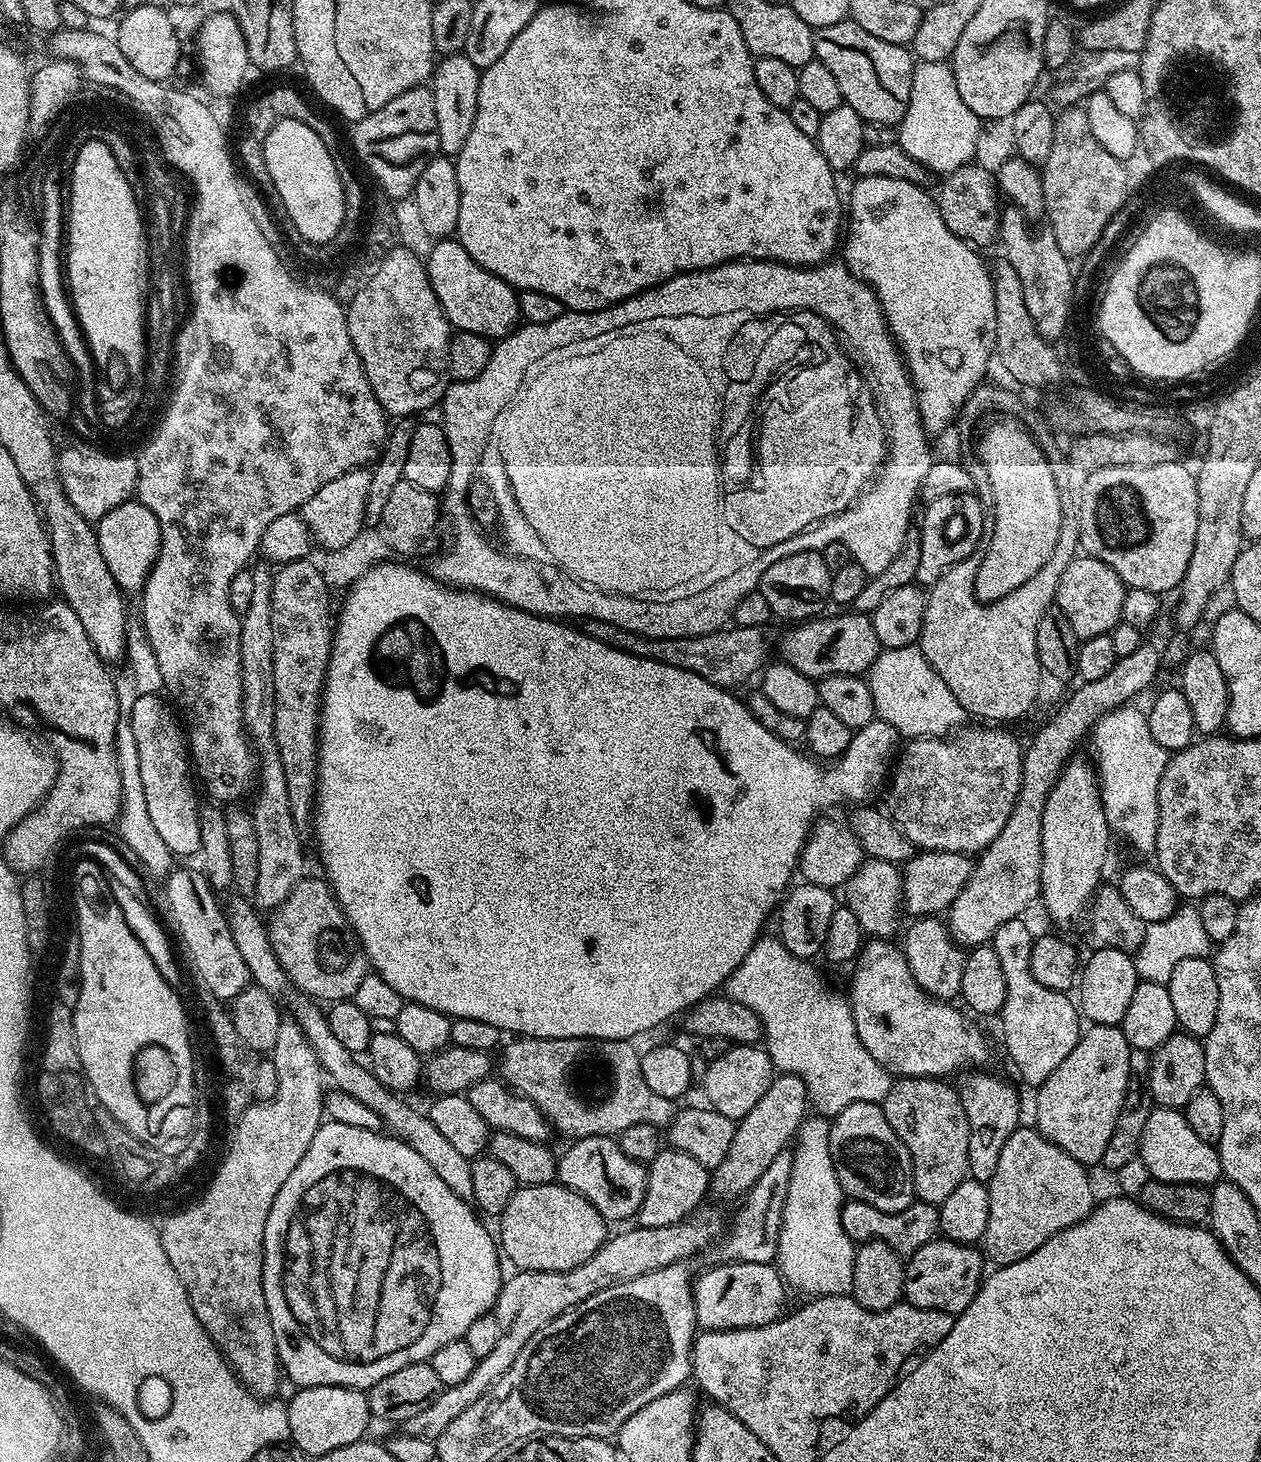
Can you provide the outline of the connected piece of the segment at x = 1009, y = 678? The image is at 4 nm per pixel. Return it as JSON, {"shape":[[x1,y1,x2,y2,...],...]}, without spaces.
{"shape":[[1072,510,1062,518,1062,530,1058,534,1058,546,1054,546,1054,554,1018,590,1006,594,1006,598,996,600,993,604,985,604,975,596,974,577,976,575,977,561,969,558,950,566,938,578,938,582,931,585,926,596,926,603,938,610,924,610,924,618,936,620,944,624,944,632,920,632,920,634,940,634,940,638,919,638,918,650,934,666,938,678,950,686,950,694,958,698,965,713,969,717,981,716,984,722,1004,722,1000,720,1020,720,1036,704,1036,695,1040,692,1040,676,1042,669,1038,662,1038,650,1036,639,1038,638,1038,622,1042,622,1042,614,1053,607,1058,582,1062,578,1062,570,1070,566,1070,562,1076,559,1080,548,1080,513]]}

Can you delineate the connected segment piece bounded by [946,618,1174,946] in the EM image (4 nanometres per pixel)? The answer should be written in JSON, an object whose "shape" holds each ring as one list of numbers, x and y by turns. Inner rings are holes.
{"shape":[[1157,619,1150,635,1144,639,1134,650,1134,654,1126,654,1117,659,1116,665,1106,674,1097,680,1085,680,1068,696,1068,701,1045,722,1044,726,1037,732,1032,740,1032,745,1027,745,1024,753,1024,770,1022,782,1020,783,1020,793,1014,804,1014,810,1010,810,1010,818,1006,818,1006,826,1002,826,1002,834,994,838,979,853,975,861,972,876,962,892,954,898,954,902,946,911,946,923,952,939,961,946,984,946,991,941,993,934,998,930,998,926,1003,926,1005,922,1019,920,1025,915,1024,911,1040,900,1040,879,1042,878,1042,810,1046,810,1046,798,1050,798,1050,790,1060,777,1060,771,1068,763,1072,752,1076,748,1076,743,1080,739,1087,737,1100,717,1112,712,1115,708,1123,707,1135,698,1139,692,1144,692,1156,680,1156,675,1160,672,1160,663,1163,665,1166,660,1166,653,1169,644,1173,643,1174,624,1171,619]]}

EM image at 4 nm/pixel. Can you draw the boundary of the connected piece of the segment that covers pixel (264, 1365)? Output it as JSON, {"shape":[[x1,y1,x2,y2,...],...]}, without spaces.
{"shape":[[294,1022,281,1023,278,1042,274,1042,270,1059,278,1074,278,1090,274,1098,249,1105,237,1123,237,1128,233,1130,227,1164,224,1164,223,1172,220,1172,211,1195,191,1212,186,1210,184,1215,169,1221,164,1232,164,1243,168,1250,166,1258,170,1258,174,1274,182,1278,182,1286,186,1286,186,1294,190,1298,190,1306,194,1306,198,1322,202,1322,212,1341,224,1353,224,1359,239,1380,261,1398,271,1397,275,1393,272,1391,282,1381,280,1359,274,1342,274,1326,270,1326,264,1293,266,1218,270,1218,270,1206,274,1206,278,1190,282,1190,286,1178,294,1174,294,1166,302,1162,306,1150,310,1150,310,1142,314,1142,314,1134,318,1134,321,1124,326,1120,324,1068,306,1034,302,1034,302,1030]]}

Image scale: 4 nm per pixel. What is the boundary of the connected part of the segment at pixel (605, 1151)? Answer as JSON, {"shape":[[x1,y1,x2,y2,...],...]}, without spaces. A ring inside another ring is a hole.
{"shape":[[587,1136,581,1140,573,1139,569,1144,572,1145,564,1153,561,1151,556,1161,556,1180,570,1190,582,1194,582,1198,586,1198,586,1202,590,1202,594,1210,604,1216,605,1221,628,1220,631,1216,633,1219,639,1213,642,1198,646,1194,648,1173,645,1165,634,1162,634,1158,626,1158,619,1143,610,1136]]}

